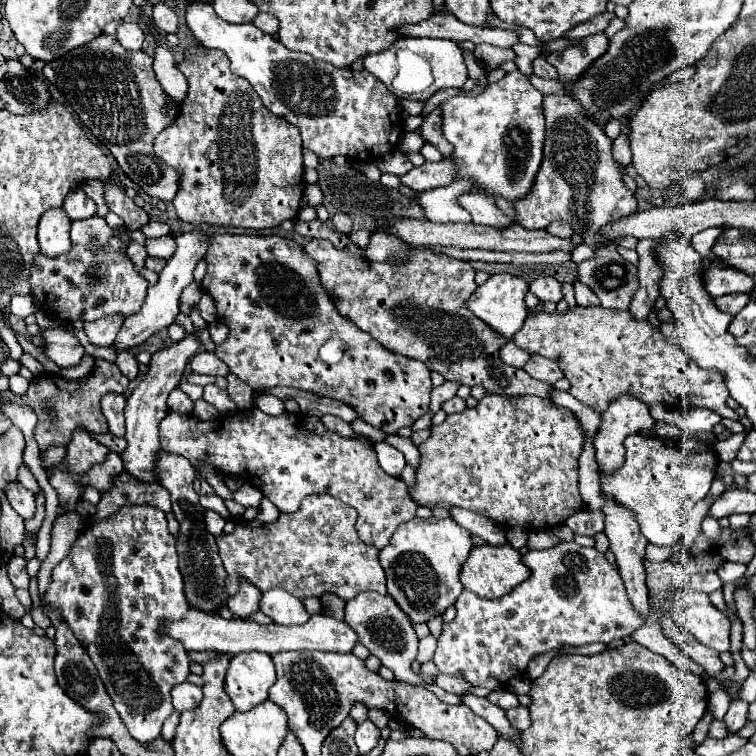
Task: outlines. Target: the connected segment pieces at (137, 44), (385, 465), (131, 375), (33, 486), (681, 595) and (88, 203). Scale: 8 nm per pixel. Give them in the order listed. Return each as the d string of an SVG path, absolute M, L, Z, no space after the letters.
M124 22L118 26L118 32L116 32L116 38L118 42L126 48L126 50L142 50L142 42L144 42L144 32L138 24L134 22Z
M378 442L376 444L376 454L378 454L378 464L380 468L390 474L390 476L400 476L404 466L406 466L406 460L404 460L404 454L398 452L394 446L386 444L386 442Z
M128 350L126 352L116 352L116 366L120 368L120 372L128 380L134 380L138 376L138 362L136 362L134 354L130 354Z
M22 464L22 466L18 468L18 482L20 482L22 486L28 486L28 490L32 490L34 494L40 490L40 486L38 486L38 482L36 482L34 474L28 470L28 466L26 466L26 464Z
M684 590L674 594L674 622L700 644L716 652L730 650L730 620L710 604L708 594Z
M82 188L78 190L72 190L64 204L62 204L62 210L68 214L70 220L80 220L80 218L90 218L96 214L96 204L84 194Z

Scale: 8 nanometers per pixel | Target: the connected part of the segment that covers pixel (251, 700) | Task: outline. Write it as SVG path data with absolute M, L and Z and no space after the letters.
M240 652L230 658L224 690L238 712L248 712L268 698L276 670L270 656L262 652Z

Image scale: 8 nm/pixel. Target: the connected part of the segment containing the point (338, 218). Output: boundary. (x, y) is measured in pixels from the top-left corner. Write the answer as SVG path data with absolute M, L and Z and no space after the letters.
M338 212L334 218L332 218L332 224L334 228L340 232L340 234L350 234L352 232L352 220L348 214L344 212Z

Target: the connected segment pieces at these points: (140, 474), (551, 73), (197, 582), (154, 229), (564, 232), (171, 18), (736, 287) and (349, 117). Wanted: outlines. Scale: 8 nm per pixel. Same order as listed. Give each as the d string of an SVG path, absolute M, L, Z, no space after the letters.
M186 336L178 344L172 344L170 348L154 352L144 382L140 382L136 386L136 390L130 394L130 398L128 398L128 404L126 404L126 410L124 410L124 414L126 414L126 436L124 438L126 438L128 444L126 444L124 452L120 452L120 458L124 462L124 470L130 476L138 478L140 482L160 484L160 476L156 472L160 450L162 450L160 438L158 438L158 424L168 414L168 406L166 406L168 394L178 386L178 382L182 380L186 362L200 348L202 348L202 340L198 336Z
M538 56L536 60L534 60L534 74L536 76L540 76L540 78L558 78L558 72L556 72L556 68L552 66L552 64L548 64L542 56Z
M162 452L162 486L170 492L172 498L172 512L180 524L178 536L176 536L176 548L180 558L180 574L184 578L184 594L190 604L190 608L198 608L204 612L216 614L222 606L228 602L228 592L224 590L226 584L226 570L222 566L216 538L206 530L204 524L204 508L198 502L198 496L192 488L192 482L196 480L196 472L182 456L166 454Z
M150 220L146 226L142 226L142 232L148 236L148 238L160 238L160 236L166 236L170 234L170 226L164 224L164 222L156 222L156 220Z
M552 222L546 228L546 232L552 234L552 236L558 236L558 238L570 238L572 236L572 230L570 230L570 224L568 222Z
M156 4L154 6L154 24L156 24L156 28L160 28L160 30L164 30L164 32L176 32L178 30L178 26L176 26L176 14L166 6L166 4Z
M710 266L704 270L704 288L710 292L712 298L724 296L724 294L736 294L736 292L750 292L750 286L754 286L754 278L746 278L744 274L738 274L738 270L722 268L722 266Z
M204 2L188 4L186 22L202 46L226 54L230 70L252 84L274 116L286 118L300 130L302 144L316 156L346 156L350 160L372 162L396 148L404 126L398 114L398 98L368 70L340 70L308 54L286 50L276 38L262 34L254 24L224 22Z

